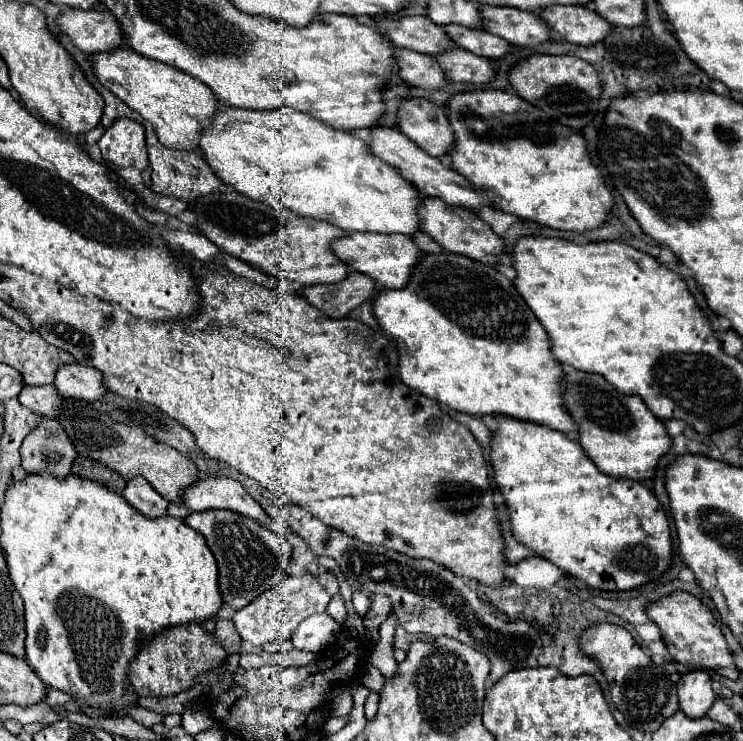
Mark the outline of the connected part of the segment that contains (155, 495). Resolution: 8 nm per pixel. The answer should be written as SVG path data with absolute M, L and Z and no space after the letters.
M135 476L127 482L123 490L123 498L147 518L159 518L167 512L169 502L141 476Z

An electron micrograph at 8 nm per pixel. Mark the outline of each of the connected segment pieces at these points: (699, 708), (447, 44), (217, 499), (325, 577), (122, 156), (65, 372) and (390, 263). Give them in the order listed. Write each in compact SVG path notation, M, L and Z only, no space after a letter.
M691 670L677 682L679 706L689 718L703 718L717 694L711 686L711 676L705 670Z
M427 16L399 18L399 26L395 30L389 30L387 38L399 48L417 50L429 56L437 56L455 48L455 42L449 38L443 26L435 24Z
M227 476L199 478L197 482L193 482L183 490L181 504L187 506L191 512L203 512L209 508L225 508L225 510L241 512L243 516L255 518L259 524L271 528L271 518L245 492L243 484Z
M325 572L325 574L321 574L321 576L317 576L317 580L319 580L319 584L331 594L331 596L335 596L337 592L339 592L339 584L337 584L337 578L331 574L331 572Z
M117 118L97 142L105 164L111 168L117 166L137 166L145 170L147 146L145 146L145 128L143 124L131 118Z
M67 364L57 370L55 386L63 396L77 396L81 400L103 400L107 388L103 386L103 374L97 368Z
M349 232L347 236L333 242L333 250L347 262L351 270L371 276L383 288L405 288L411 280L413 268L419 264L419 248L411 236L405 234L371 234L371 232Z

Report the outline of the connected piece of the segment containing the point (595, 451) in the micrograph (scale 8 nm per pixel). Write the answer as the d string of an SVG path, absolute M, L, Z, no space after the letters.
M571 366L565 370L565 404L579 426L579 442L601 472L613 478L651 480L663 454L671 448L671 436L665 424L653 416L639 396L629 396L615 390L597 374L579 372Z

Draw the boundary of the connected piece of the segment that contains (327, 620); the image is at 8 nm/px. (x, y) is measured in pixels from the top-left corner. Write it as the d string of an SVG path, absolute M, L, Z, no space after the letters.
M323 612L305 618L293 632L291 642L297 650L319 652L323 646L333 642L337 634L339 634L339 624L329 614Z

